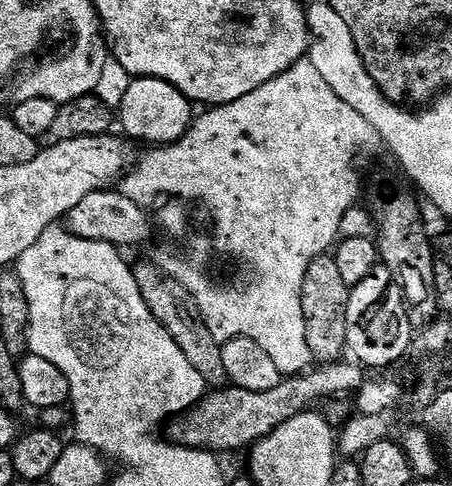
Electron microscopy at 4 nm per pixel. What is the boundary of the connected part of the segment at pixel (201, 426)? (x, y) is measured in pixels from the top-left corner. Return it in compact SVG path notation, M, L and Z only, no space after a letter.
M327 363L306 373L288 376L269 391L224 387L208 392L198 405L179 414L166 426L166 436L174 444L184 445L186 449L204 449L216 455L235 453L238 449L250 450L251 446L265 439L265 435L277 431L281 423L289 423L289 419L314 410L324 401L357 394L365 382L365 375L359 370L362 368L358 364L347 364Z

